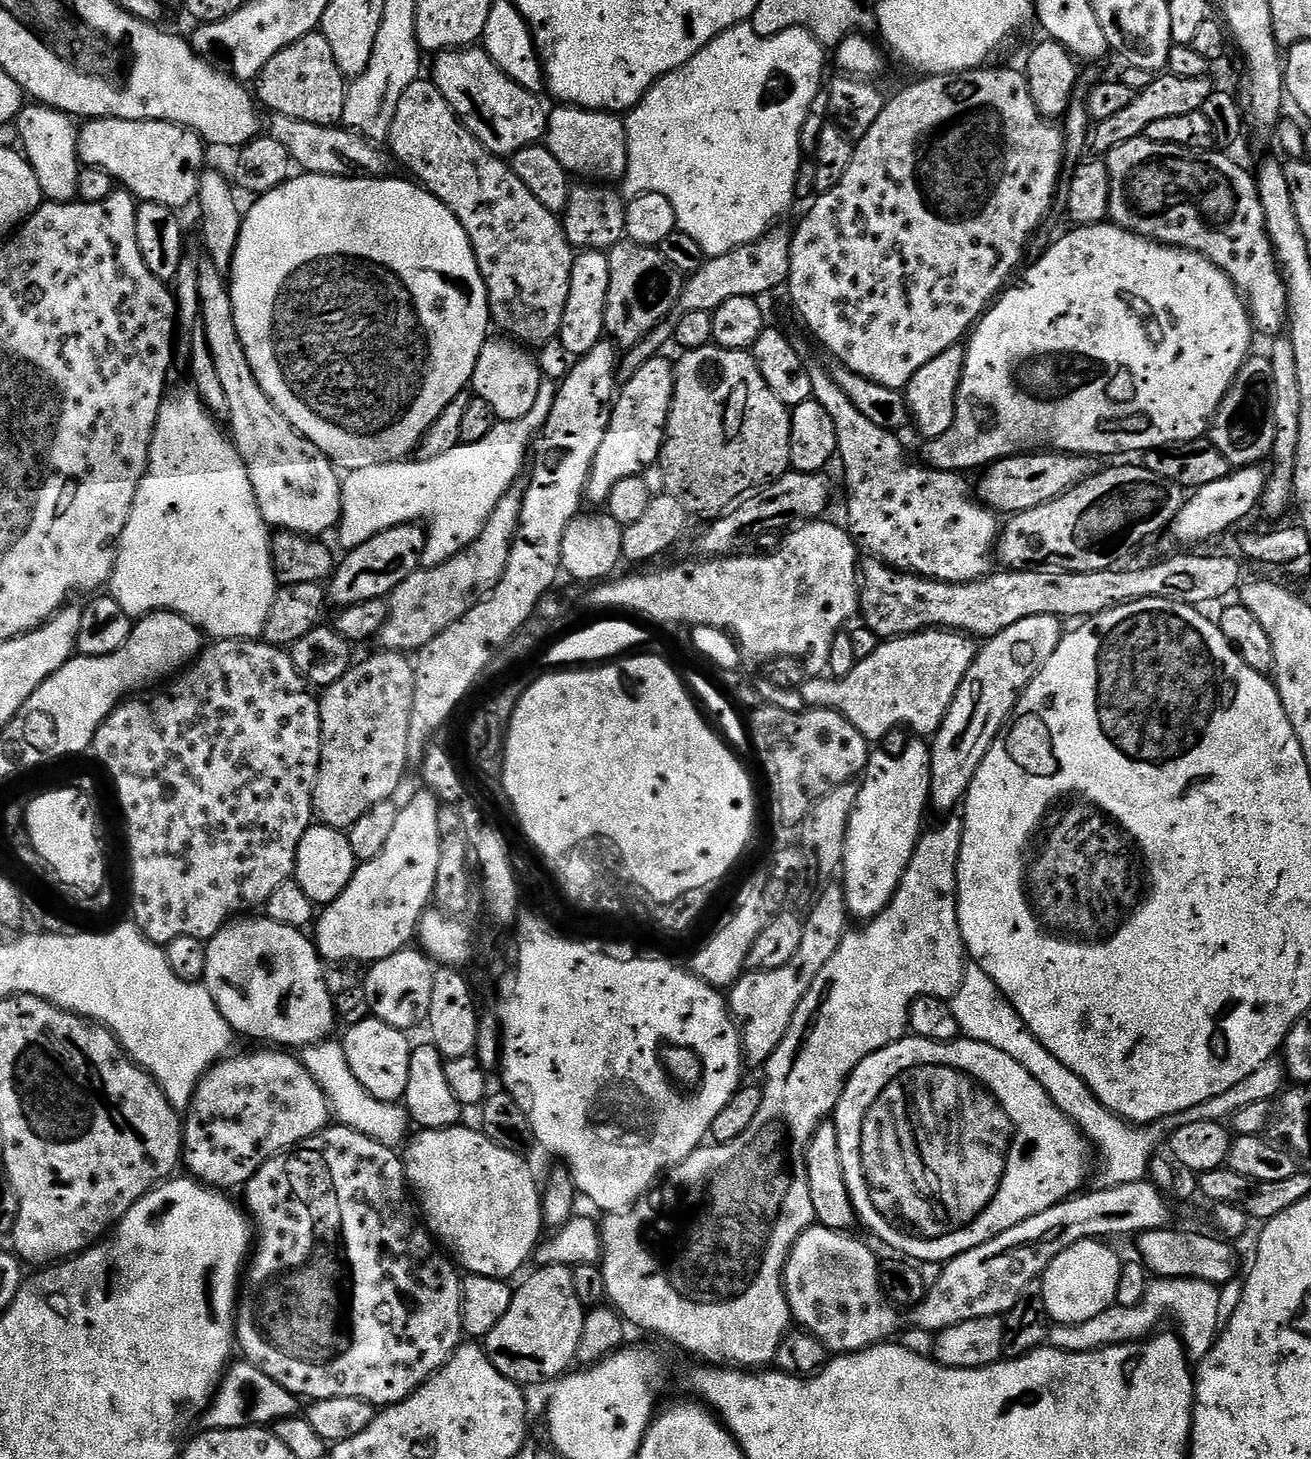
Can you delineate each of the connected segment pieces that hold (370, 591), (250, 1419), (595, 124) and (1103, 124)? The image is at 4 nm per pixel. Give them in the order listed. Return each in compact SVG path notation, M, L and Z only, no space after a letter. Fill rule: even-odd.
M419 523L399 524L390 530L382 530L374 534L362 546L351 549L345 560L341 559L332 573L331 580L326 584L326 596L329 601L337 604L337 609L349 608L358 602L370 602L387 597L410 574L421 567L424 554L426 532Z
M247 1362L239 1363L233 1363L225 1371L220 1383L216 1385L213 1397L208 1407L204 1409L202 1424L205 1429L217 1432L235 1428L272 1426L276 1421L285 1420L301 1411L301 1401L294 1393L278 1386L278 1382L274 1382L274 1378L262 1374L262 1370L258 1370L258 1366Z
M571 104L553 107L543 143L569 174L588 182L620 182L628 169L628 129L619 115L610 112L589 112Z
M1167 74L1157 75L1144 89L1133 95L1123 110L1117 110L1115 114L1105 120L1095 121L1090 132L1090 148L1096 154L1106 154L1114 150L1114 146L1122 146L1122 142L1141 139L1146 130L1153 122L1161 118L1174 118L1181 114L1194 114L1203 109L1206 98L1214 90L1208 76L1195 76L1194 78L1178 78Z

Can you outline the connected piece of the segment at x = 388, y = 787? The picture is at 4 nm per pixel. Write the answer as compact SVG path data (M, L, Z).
M377 651L377 656L368 656L364 661L353 663L352 668L338 682L323 689L320 701L322 722L322 746L320 769L312 795L312 811L315 819L330 828L351 828L366 810L395 797L404 771L410 768L406 754L406 738L410 738L410 714L414 706L414 678L416 669L405 653Z

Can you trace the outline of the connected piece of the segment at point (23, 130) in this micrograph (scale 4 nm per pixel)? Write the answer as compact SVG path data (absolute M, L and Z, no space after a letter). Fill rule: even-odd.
M39 102L31 106L21 108L19 116L14 121L19 132L22 155L34 170L38 178L38 186L42 186L45 201L54 204L67 204L75 201L78 174L82 167L80 156L76 152L77 121L66 113L59 112L57 108L46 108Z

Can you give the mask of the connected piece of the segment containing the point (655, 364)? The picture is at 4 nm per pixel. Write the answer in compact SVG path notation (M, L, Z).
M663 355L650 358L638 374L623 381L614 400L610 426L598 454L594 454L594 466L588 479L587 503L592 506L607 505L610 490L614 490L622 478L647 473L647 468L657 463L660 448L664 445L664 431L668 425L668 415L672 405L672 395L676 385L676 370L673 361L664 360Z

